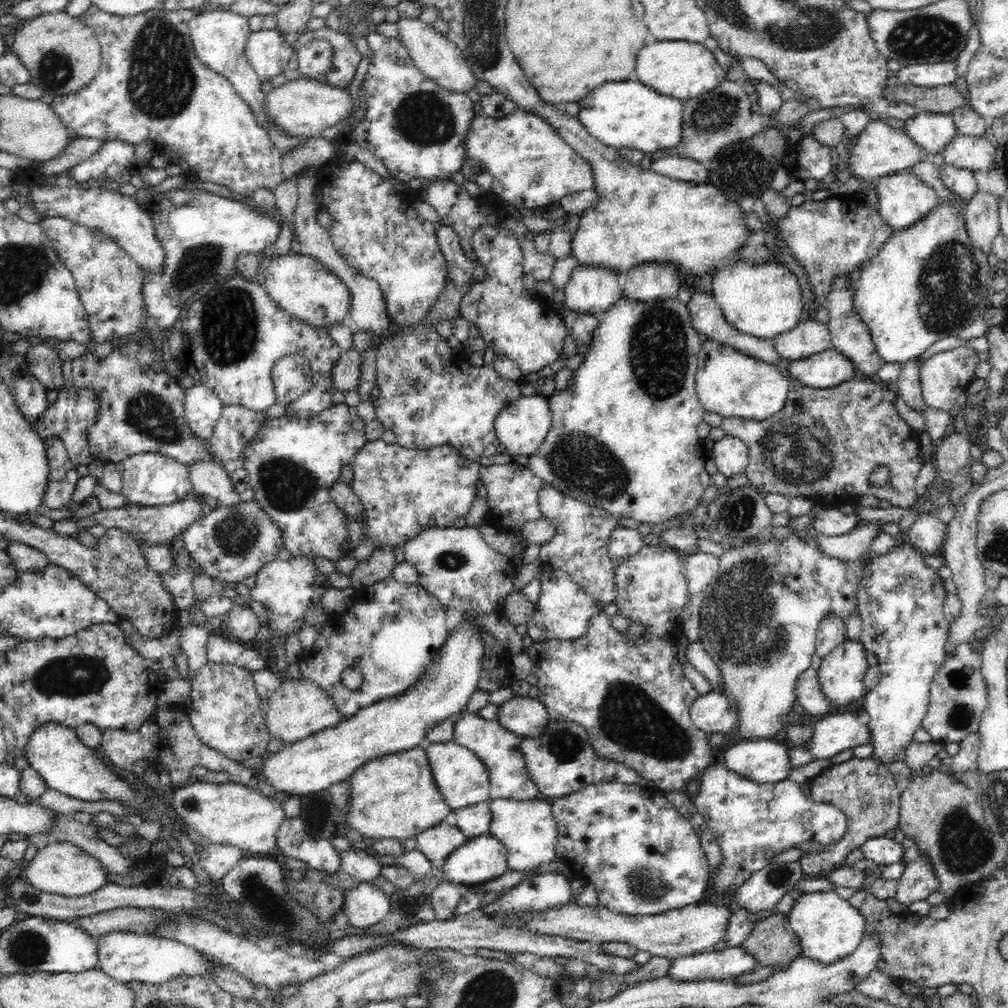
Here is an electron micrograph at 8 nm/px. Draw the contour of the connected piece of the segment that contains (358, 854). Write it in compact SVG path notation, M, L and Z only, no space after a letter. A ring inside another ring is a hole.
M349 849L339 852L341 870L350 874L353 880L359 883L375 880L380 876L382 863L376 857L366 853L362 849Z

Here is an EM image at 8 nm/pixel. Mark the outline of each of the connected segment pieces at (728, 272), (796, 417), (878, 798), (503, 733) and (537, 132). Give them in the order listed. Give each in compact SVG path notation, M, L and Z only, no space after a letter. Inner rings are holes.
M734 260L733 262L726 263L723 265L724 270L720 270L716 276L712 277L712 295L716 299L716 303L719 305L719 308L722 310L724 314L725 320L730 323L736 330L743 332L744 334L749 334L750 336L756 336L758 338L763 339L772 339L774 336L778 336L779 334L788 332L792 330L798 323L802 321L802 313L803 313L803 305L800 300L802 296L802 292L800 291L800 286L798 285L798 278L792 271L788 269L788 267L776 266L776 264L748 264L748 262Z
M850 379L846 382L838 384L838 386L830 388L814 388L806 385L799 384L797 381L792 381L790 384L790 392L785 402L784 408L772 417L768 417L764 421L748 421L743 418L723 418L721 428L724 430L725 435L734 437L745 442L745 446L749 449L749 463L747 464L746 476L748 484L756 487L761 492L783 494L790 498L795 496L809 497L814 504L820 507L829 508L830 506L836 507L841 504L850 503L853 499L858 499L860 496L876 496L879 500L883 498L890 499L892 506L899 506L900 508L909 509L917 500L916 489L914 482L918 478L918 472L922 468L922 452L920 444L920 431L914 431L898 414L894 405L890 402L884 401L882 398L882 391L885 386L881 381L873 379ZM884 465L888 467L891 477L891 484L886 487L874 487L870 484L870 474L879 466Z
M852 757L845 762L838 763L824 769L809 781L809 800L822 804L830 804L840 809L847 818L846 832L834 844L827 845L827 849L819 853L804 852L798 858L806 876L823 876L831 869L843 864L843 860L854 849L858 849L868 839L884 837L884 834L899 823L899 808L904 792L912 782L914 773L910 770L903 757L896 758L888 764L875 764L868 757L861 759Z
M463 711L458 715L454 728L453 741L467 747L482 759L490 777L490 797L494 799L513 799L516 801L536 801L542 799L540 790L531 780L531 775L523 759L521 737L505 730L497 719L485 720L476 713Z
M524 109L498 118L480 111L467 132L466 156L487 167L493 177L490 192L526 210L556 206L556 202L564 197L594 189L595 185L592 164L578 154L546 119Z

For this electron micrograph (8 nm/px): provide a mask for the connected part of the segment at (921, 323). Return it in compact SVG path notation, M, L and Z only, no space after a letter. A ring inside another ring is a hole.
M940 200L939 208L930 214L928 218L924 218L923 221L918 221L916 224L907 227L906 230L896 230L888 242L882 246L879 254L873 256L868 264L862 267L862 276L859 278L860 286L853 292L854 313L858 315L866 328L868 328L876 352L880 355L881 360L886 362L904 363L912 360L912 358L917 358L922 352L926 352L936 340L958 336L958 332L962 328L966 328L966 326L974 324L976 320L980 320L985 312L986 298L989 296L988 288L992 286L994 277L991 273L988 256L974 247L969 238L963 206L953 206L947 200Z

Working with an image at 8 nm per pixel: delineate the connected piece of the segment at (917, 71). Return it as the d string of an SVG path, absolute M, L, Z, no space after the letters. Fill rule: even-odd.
M954 62L907 64L897 71L897 78L901 83L921 87L954 85L957 78L956 66Z

